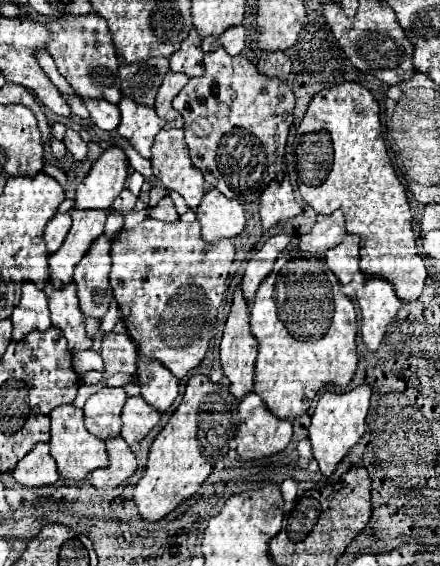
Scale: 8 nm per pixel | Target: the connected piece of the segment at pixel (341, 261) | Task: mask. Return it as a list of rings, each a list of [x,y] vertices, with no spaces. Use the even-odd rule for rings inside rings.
[[[347,233],[337,247],[325,251],[327,267],[339,277],[341,283],[365,283],[365,275],[359,269],[359,235]]]

